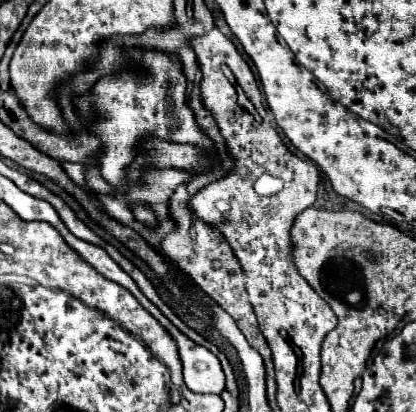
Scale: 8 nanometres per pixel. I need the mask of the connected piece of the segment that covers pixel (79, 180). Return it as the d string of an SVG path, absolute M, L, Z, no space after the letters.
M61 163L61 167L63 167L63 171L67 171L67 175L69 175L77 185L81 185L83 189L87 189L87 187L85 187L85 167L81 167L81 163L79 163L79 165Z

